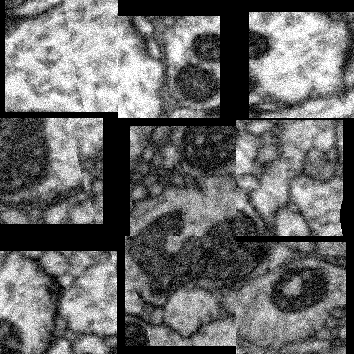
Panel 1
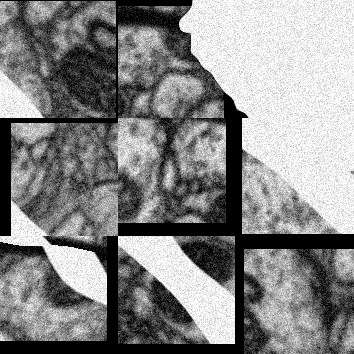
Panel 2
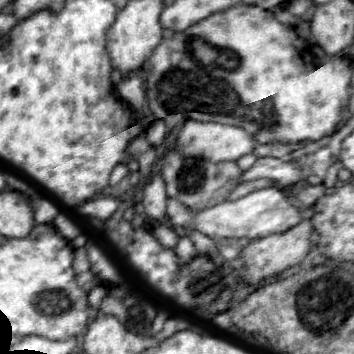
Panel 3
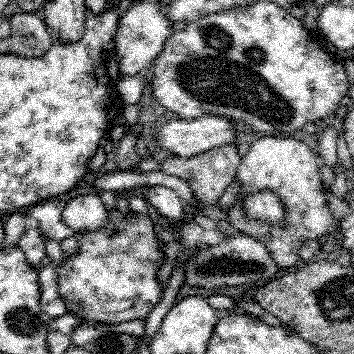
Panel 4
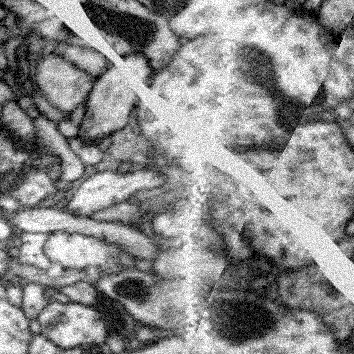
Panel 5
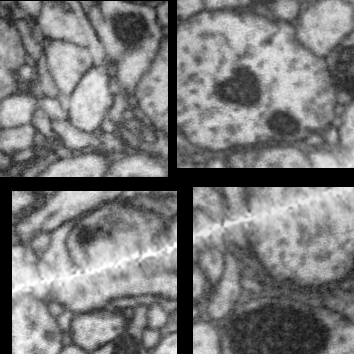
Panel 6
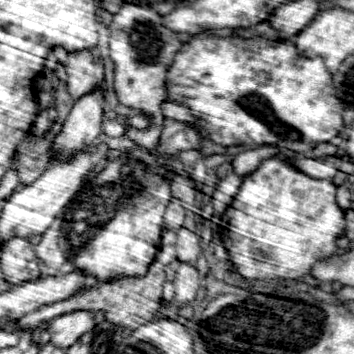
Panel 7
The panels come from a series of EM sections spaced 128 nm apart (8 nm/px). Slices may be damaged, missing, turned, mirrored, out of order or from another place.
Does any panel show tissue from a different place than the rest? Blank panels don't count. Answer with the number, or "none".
none

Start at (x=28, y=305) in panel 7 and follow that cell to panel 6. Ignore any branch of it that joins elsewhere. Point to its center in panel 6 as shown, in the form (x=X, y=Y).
(x=171, y=277)

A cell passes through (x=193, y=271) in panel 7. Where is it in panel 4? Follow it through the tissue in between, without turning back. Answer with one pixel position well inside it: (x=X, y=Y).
(x=167, y=203)

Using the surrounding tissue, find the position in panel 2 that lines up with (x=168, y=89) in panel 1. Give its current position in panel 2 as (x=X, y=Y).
(x=67, y=82)

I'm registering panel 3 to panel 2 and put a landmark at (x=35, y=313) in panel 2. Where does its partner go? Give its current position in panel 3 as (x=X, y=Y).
(x=279, y=335)

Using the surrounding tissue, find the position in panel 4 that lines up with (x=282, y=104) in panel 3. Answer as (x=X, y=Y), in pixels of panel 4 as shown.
(x=280, y=90)

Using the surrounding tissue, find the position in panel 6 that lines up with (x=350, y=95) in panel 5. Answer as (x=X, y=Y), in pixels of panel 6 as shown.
(x=320, y=123)

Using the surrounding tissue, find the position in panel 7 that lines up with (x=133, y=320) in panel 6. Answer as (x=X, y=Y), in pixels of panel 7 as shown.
(x=115, y=308)

